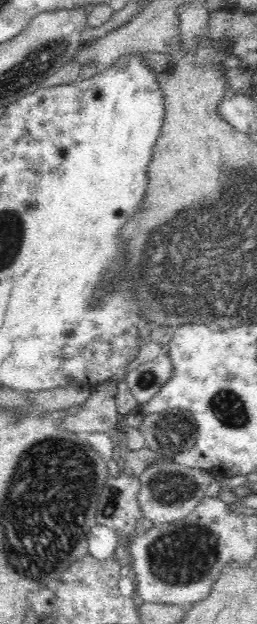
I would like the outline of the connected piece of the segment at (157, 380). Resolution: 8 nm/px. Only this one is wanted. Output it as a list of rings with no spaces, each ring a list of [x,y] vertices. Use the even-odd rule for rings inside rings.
[[[166,351],[150,361],[130,369],[125,381],[138,404],[150,400],[170,380],[173,373],[171,358]]]

